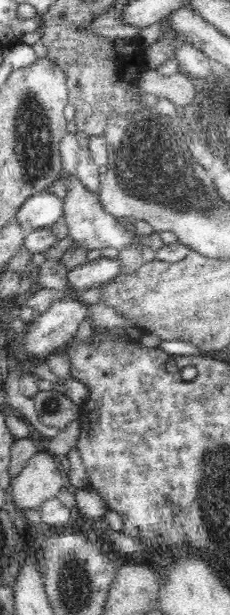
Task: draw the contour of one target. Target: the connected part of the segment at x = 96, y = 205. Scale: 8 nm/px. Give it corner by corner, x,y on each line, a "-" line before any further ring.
63,173
63,181
68,189
64,197
63,216
68,227
68,235
71,239
74,239
77,245
85,247
88,251
113,248
121,252
125,247
129,247
131,243
134,243
136,245
135,250
142,252
141,241
135,238
123,224
117,222
115,217
106,213
102,208
99,193
85,189
85,186
79,181
75,173
73,175

